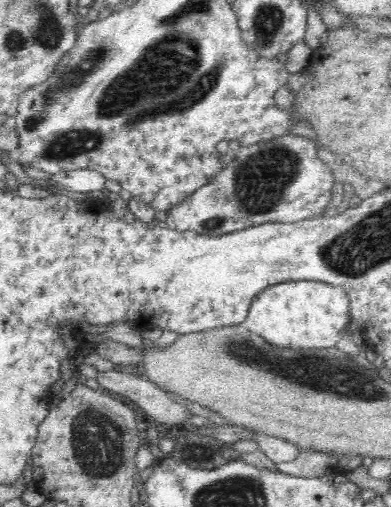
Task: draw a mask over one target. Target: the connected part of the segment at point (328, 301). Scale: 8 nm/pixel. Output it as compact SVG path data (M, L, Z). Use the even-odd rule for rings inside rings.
M289 281L275 283L252 298L245 325L255 334L263 334L267 342L275 342L277 346L317 346L329 348L347 336L347 326L351 322L347 293L342 287L319 281Z

